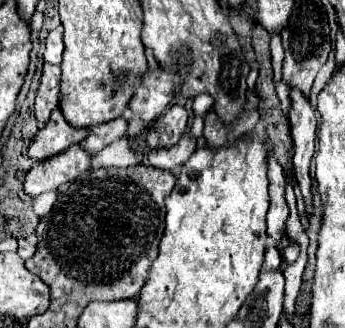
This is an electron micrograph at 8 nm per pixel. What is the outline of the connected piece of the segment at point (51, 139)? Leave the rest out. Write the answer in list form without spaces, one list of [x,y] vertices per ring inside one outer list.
[[[56,108],[48,120],[48,124],[36,134],[34,142],[28,148],[28,156],[36,158],[36,160],[46,160],[54,154],[64,152],[68,146],[84,140],[88,136],[90,128],[76,128],[70,126],[64,116],[62,110]]]

